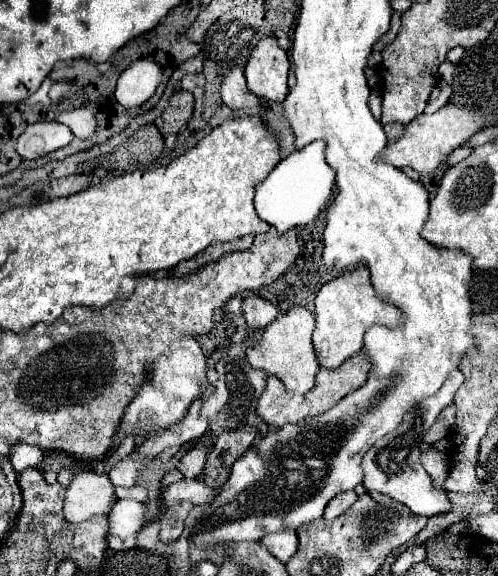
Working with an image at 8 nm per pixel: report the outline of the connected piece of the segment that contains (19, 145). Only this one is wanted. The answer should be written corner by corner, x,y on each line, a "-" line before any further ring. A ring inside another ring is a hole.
36,122
30,124
16,142
16,152
22,158
38,158
44,154
50,154
58,148
64,148
68,142
72,142
74,136
68,126
58,122

